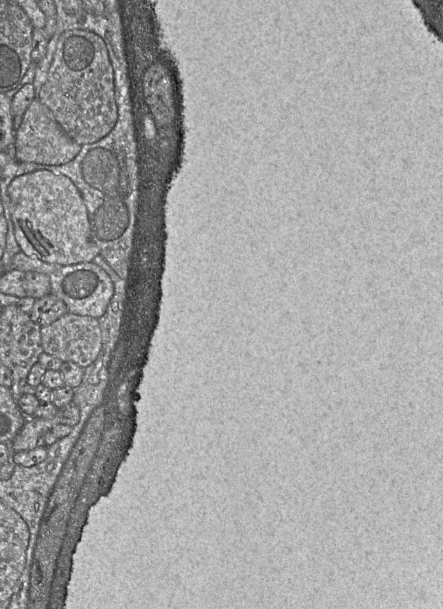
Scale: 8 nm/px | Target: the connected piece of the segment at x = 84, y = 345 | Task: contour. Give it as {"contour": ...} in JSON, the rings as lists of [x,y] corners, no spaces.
{"contour":[[[65,313],[40,329],[43,350],[62,362],[74,362],[82,368],[91,364],[101,350],[101,331],[98,320],[91,316]]]}

